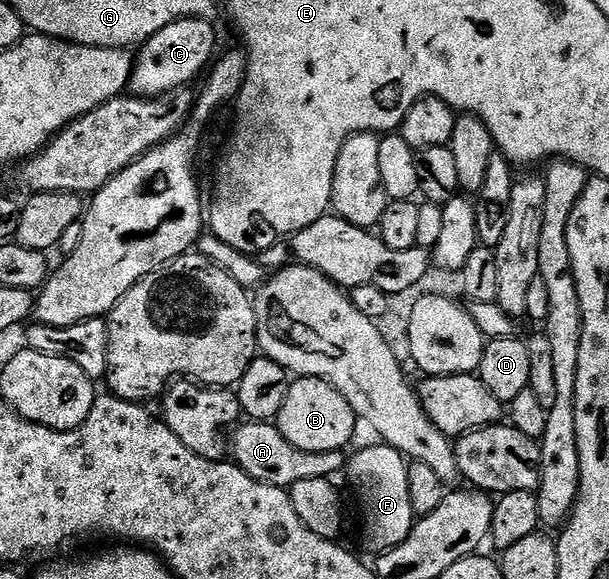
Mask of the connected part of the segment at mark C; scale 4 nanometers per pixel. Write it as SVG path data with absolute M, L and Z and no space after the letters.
M188 17L179 19L163 27L163 31L151 35L151 39L147 39L145 44L136 50L133 59L133 74L129 80L132 96L152 99L192 86L192 81L197 76L200 78L210 68L218 52L217 33L213 30L213 24L212 20L204 17Z

